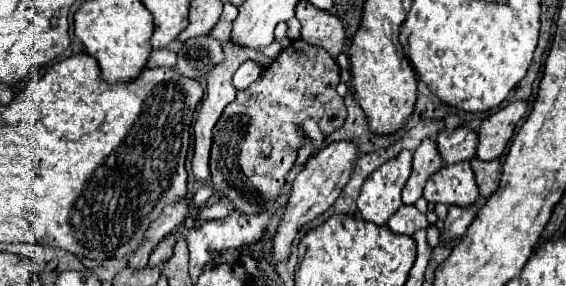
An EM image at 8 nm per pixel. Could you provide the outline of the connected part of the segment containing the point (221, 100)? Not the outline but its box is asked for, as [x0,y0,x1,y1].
[193,41,274,183]

